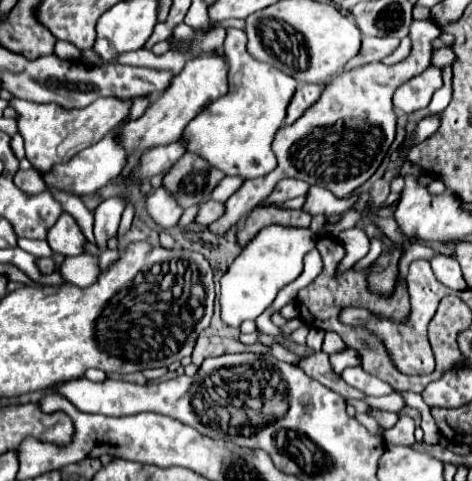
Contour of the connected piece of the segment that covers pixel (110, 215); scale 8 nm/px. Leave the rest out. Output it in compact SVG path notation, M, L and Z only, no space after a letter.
M115 196L101 202L101 206L95 210L95 242L101 250L105 250L105 244L111 236L117 236L117 228L125 206L127 200L123 196Z

